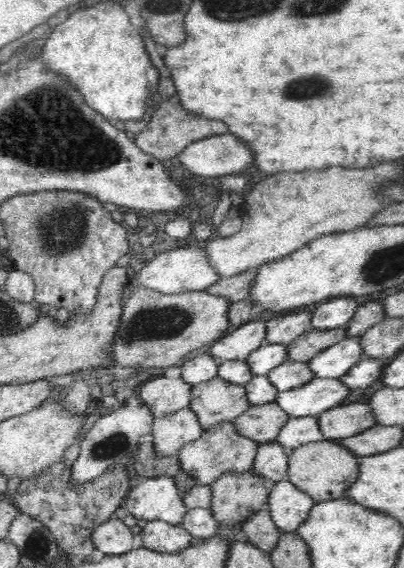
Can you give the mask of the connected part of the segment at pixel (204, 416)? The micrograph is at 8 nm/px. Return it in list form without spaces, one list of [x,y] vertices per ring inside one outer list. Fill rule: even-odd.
[[[217,377],[194,385],[192,387],[192,398],[188,406],[195,412],[204,430],[217,423],[232,422],[251,407],[243,385],[229,383]]]

